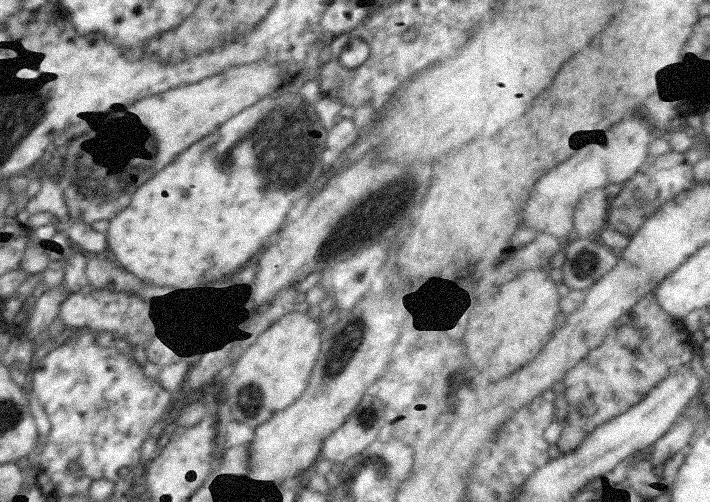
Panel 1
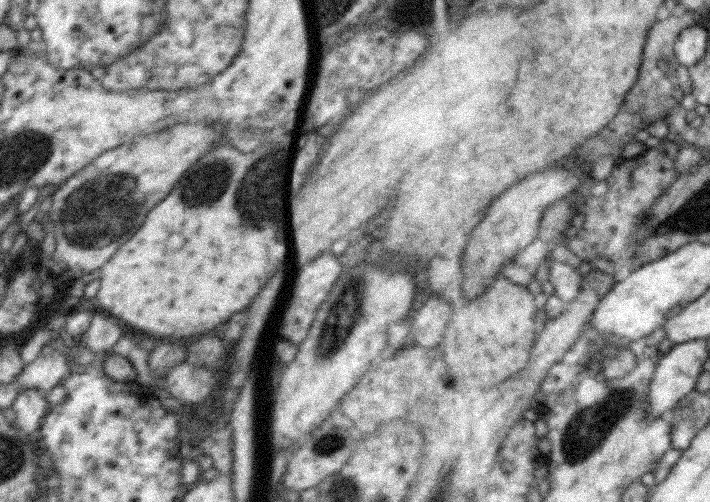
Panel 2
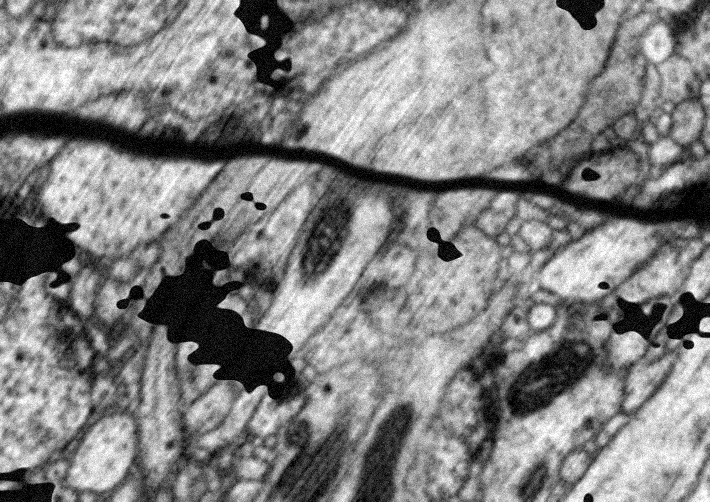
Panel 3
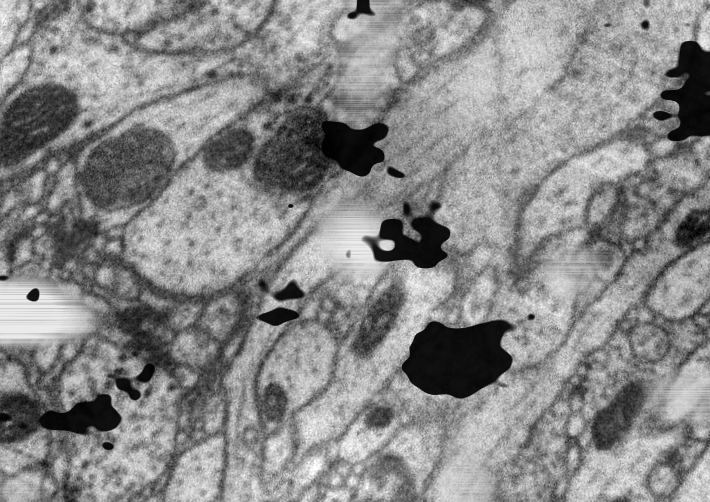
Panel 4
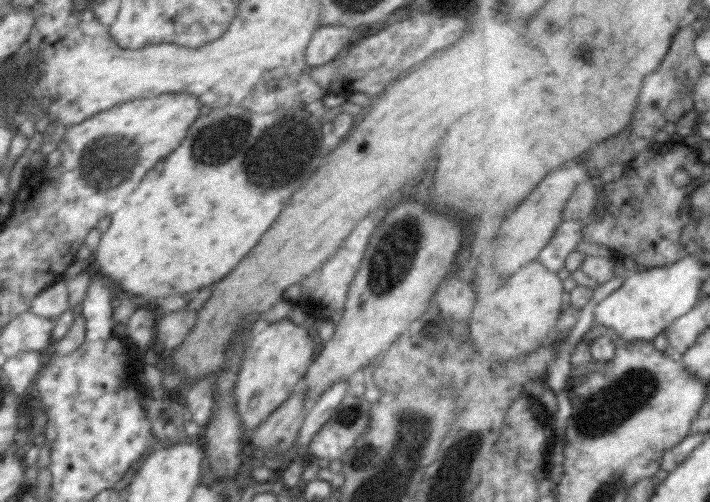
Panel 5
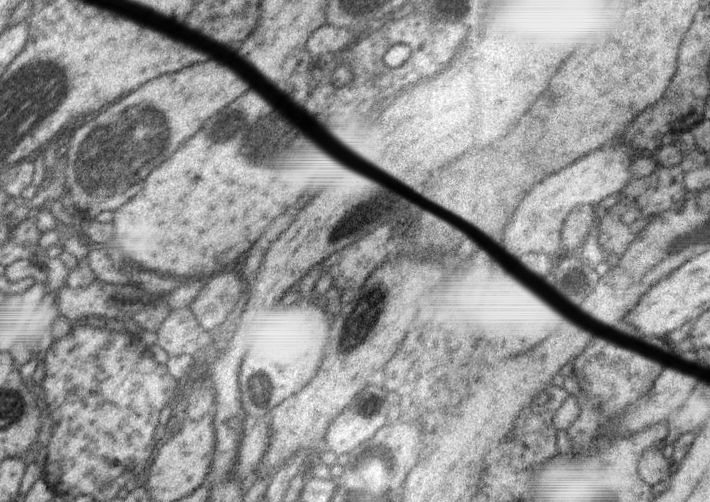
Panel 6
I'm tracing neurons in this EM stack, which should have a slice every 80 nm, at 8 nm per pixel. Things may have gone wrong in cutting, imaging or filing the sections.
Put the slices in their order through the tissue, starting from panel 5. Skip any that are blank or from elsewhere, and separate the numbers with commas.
5, 3, 2, 4, 6, 1

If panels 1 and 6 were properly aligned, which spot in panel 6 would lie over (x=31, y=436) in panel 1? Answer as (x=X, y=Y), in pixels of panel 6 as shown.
(x=35, y=430)

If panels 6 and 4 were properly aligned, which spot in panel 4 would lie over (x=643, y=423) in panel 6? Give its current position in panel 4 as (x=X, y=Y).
(x=652, y=435)

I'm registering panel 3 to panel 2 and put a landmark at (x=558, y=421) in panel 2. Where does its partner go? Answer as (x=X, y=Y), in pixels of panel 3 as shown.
(x=507, y=377)

